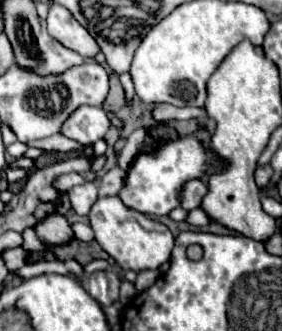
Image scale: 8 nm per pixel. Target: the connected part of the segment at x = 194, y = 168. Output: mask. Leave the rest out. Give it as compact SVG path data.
M211 119L201 121L197 135L183 137L183 139L177 139L177 141L171 141L171 143L163 143L153 153L139 155L135 159L131 171L127 173L125 187L119 193L121 201L127 207L137 209L137 211L141 211L145 215L149 215L149 213L167 215L173 207L177 207L179 205L179 199L177 199L179 187L187 179L201 177L207 171L209 157L207 157L207 149L201 145L201 139L205 139L213 131L213 127L215 127L215 123Z

